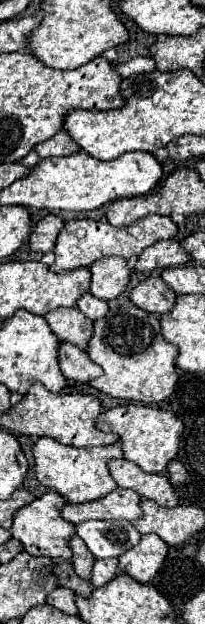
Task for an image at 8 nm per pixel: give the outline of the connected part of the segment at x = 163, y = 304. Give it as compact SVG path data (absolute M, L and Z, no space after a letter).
M147 277L145 281L137 283L131 291L129 291L129 299L145 309L147 313L153 315L163 315L169 311L169 307L173 307L175 303L175 293L173 289L169 289L169 285L161 279L161 277Z

